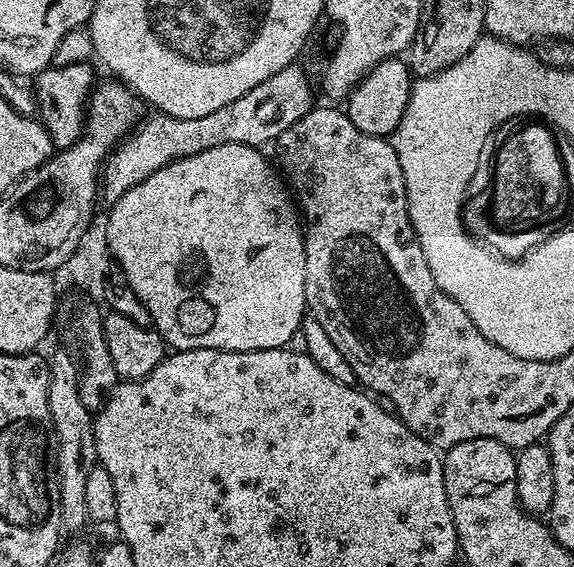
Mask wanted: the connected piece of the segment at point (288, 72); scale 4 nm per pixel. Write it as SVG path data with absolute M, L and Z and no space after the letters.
M287 68L268 76L268 80L256 84L256 88L232 100L232 104L224 104L224 108L216 108L216 112L208 112L208 116L173 118L158 112L153 115L155 118L147 117L110 151L100 175L101 197L112 204L120 200L128 188L152 176L152 172L181 158L196 156L196 152L208 152L208 148L220 144L266 148L269 142L270 145L277 143L284 128L292 128L292 124L312 108L310 82L304 71L294 69Z

